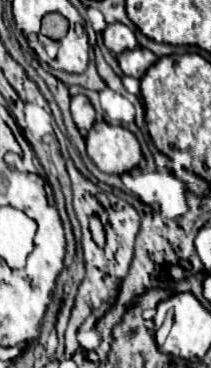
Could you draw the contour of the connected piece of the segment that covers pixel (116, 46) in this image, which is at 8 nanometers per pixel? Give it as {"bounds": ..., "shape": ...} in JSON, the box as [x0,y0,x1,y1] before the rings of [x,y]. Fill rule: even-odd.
{"bounds":[103,22,139,54],"shape":[[[119,22],[109,24],[109,26],[105,28],[105,32],[103,32],[103,42],[105,42],[107,50],[113,52],[113,54],[121,54],[121,52],[125,52],[125,50],[133,50],[133,48],[139,46],[133,30],[129,30],[125,24],[119,24]]]}

